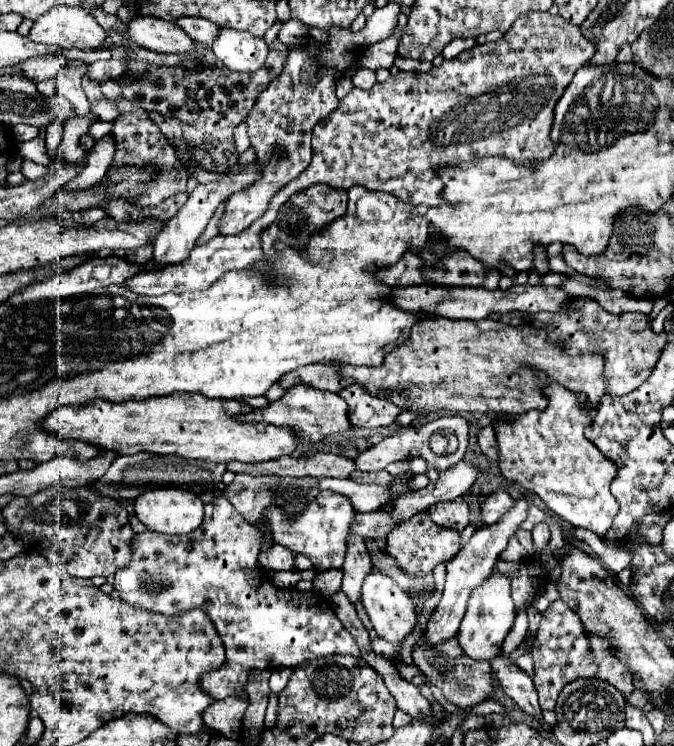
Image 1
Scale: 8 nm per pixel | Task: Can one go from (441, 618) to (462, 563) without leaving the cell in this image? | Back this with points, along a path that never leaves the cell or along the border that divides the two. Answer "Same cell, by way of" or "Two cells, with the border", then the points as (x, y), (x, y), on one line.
Same cell, by way of (455, 568)

